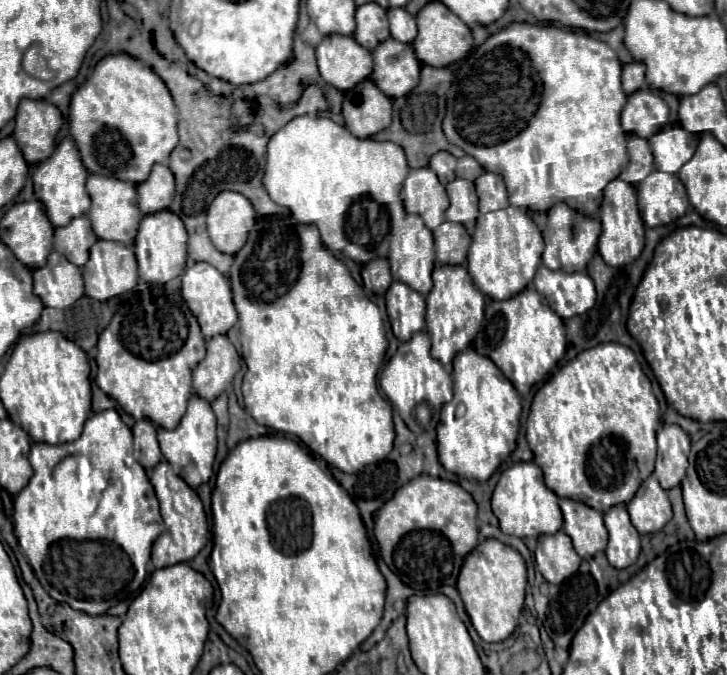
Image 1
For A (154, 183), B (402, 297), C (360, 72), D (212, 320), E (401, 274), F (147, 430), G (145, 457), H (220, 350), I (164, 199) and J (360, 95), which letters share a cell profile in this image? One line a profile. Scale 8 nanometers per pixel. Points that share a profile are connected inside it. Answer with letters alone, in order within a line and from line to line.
A I
B
C
D
E
F G
H
J

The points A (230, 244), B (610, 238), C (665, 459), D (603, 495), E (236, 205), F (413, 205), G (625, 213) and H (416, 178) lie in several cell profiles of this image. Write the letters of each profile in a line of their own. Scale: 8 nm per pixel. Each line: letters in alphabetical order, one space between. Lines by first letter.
A E
B G
C
D
F H

